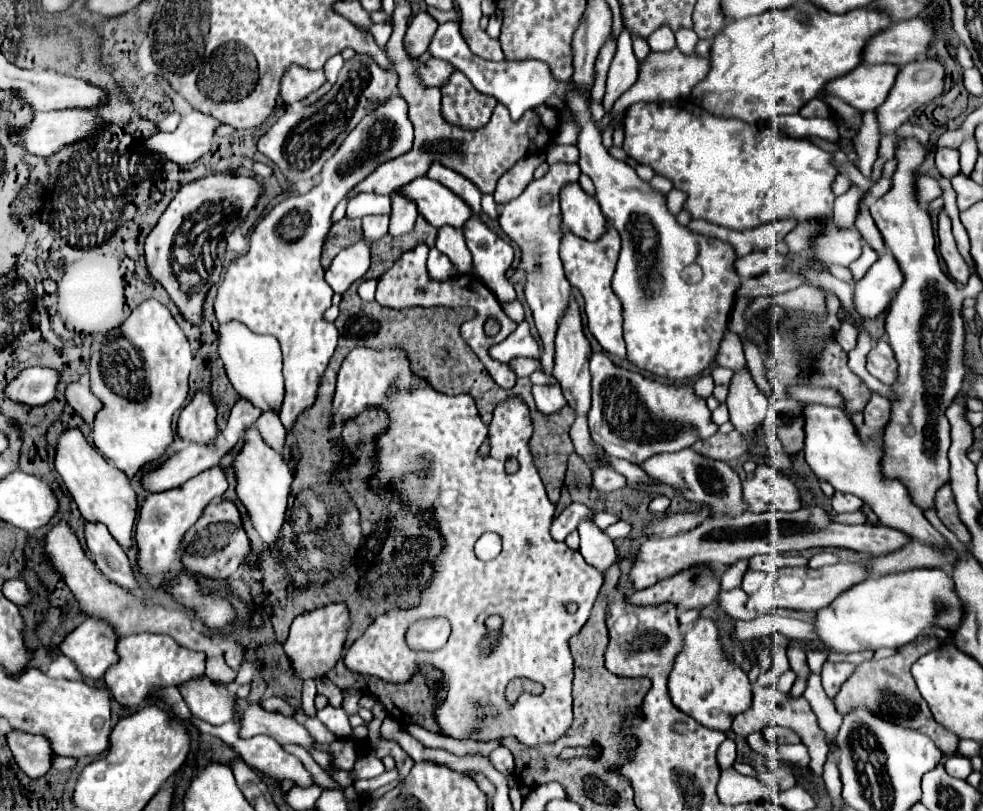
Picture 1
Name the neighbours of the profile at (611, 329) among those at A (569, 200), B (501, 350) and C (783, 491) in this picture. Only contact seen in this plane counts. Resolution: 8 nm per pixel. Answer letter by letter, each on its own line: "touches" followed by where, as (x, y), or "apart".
A: touches (584, 238)
B: apart
C: apart

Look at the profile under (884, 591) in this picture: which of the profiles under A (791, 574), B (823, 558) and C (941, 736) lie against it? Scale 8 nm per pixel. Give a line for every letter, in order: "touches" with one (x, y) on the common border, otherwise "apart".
A: touches (840, 593)
B: apart
C: touches (906, 643)

